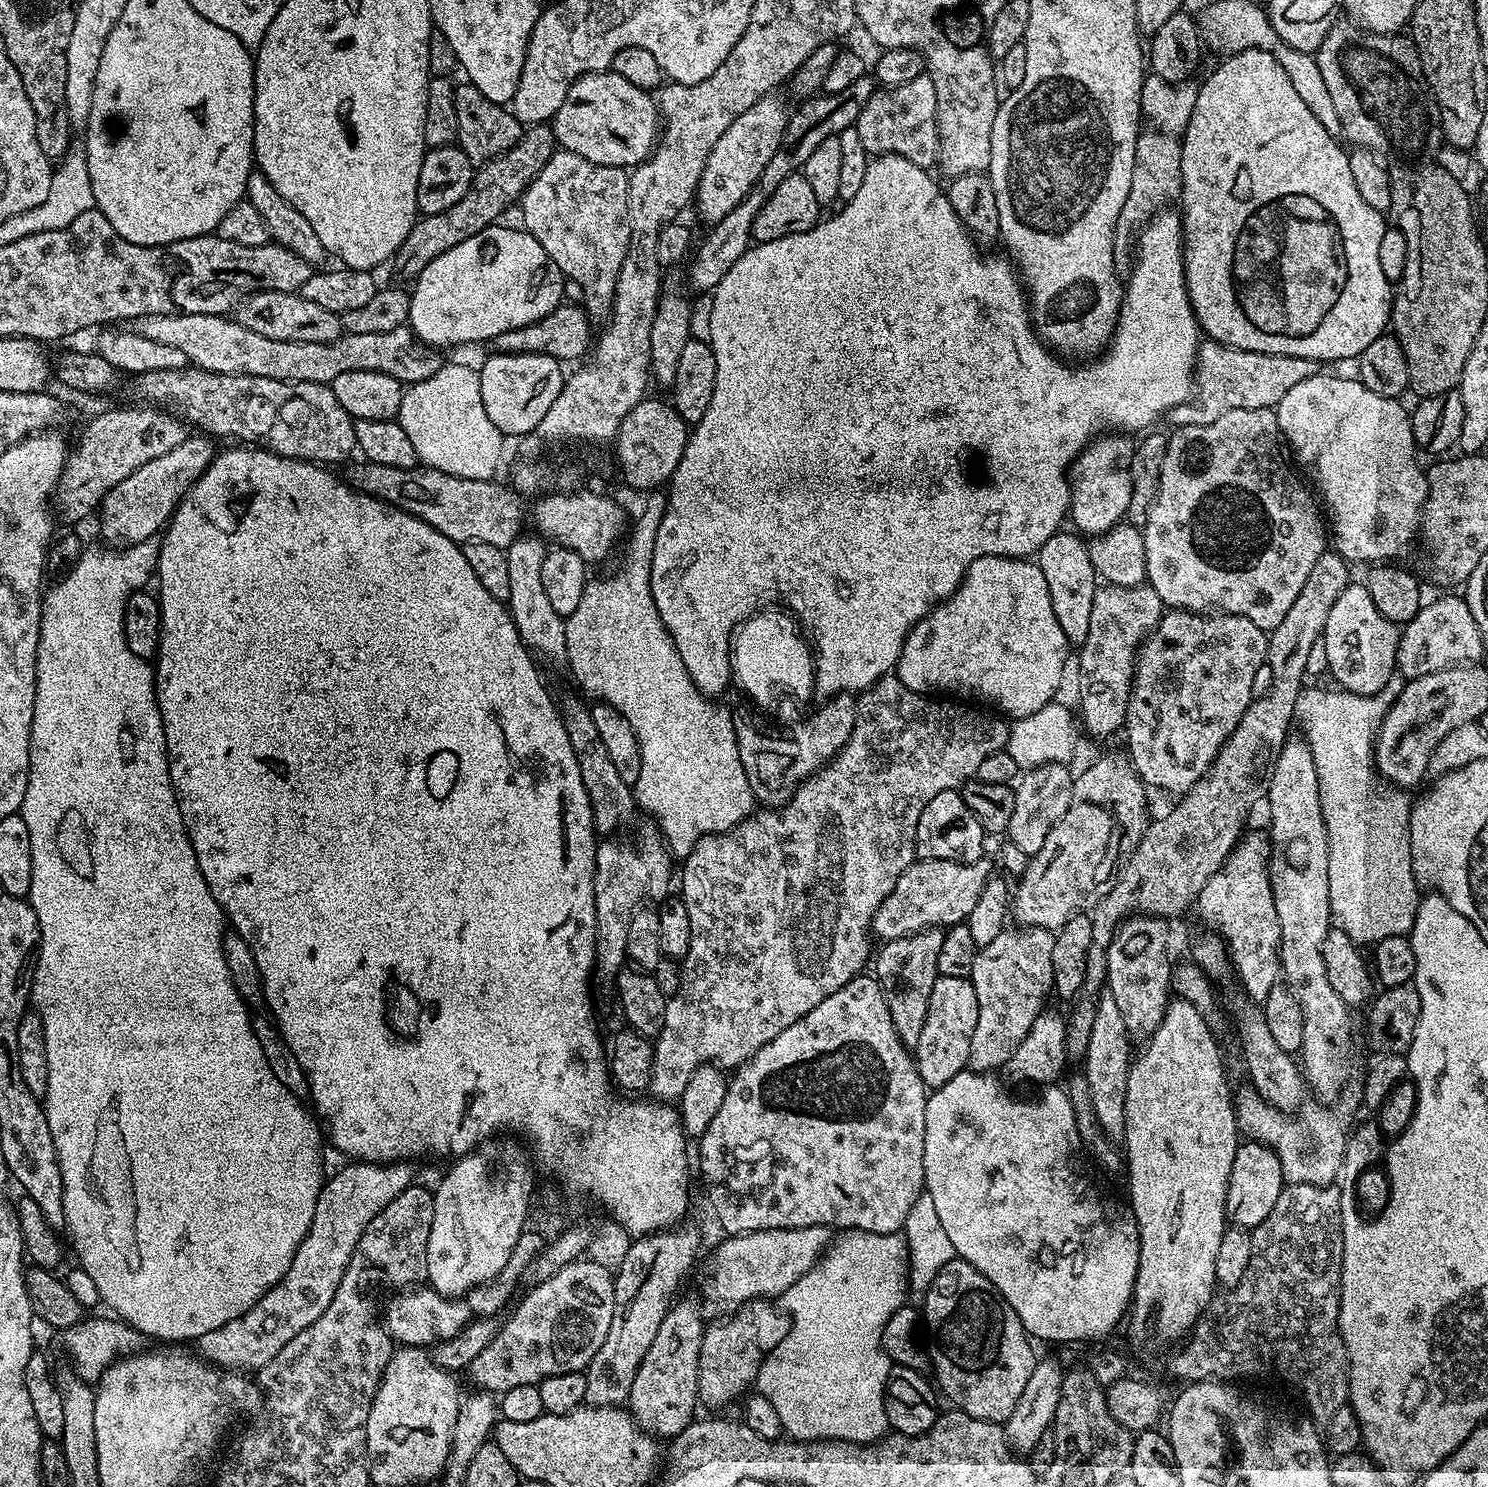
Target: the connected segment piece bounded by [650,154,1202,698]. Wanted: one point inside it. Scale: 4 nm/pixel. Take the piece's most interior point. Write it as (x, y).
(884, 414)

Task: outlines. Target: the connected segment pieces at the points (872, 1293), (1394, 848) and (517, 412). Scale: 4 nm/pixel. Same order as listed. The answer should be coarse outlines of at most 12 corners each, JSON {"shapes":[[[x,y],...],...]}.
{"shapes":[[[844,1230],[754,1384],[793,1440],[889,1431],[908,1244]],[[1406,681],[1300,689],[1333,919],[1357,945],[1411,933],[1411,799],[1375,736]],[[492,354],[482,406],[508,438],[535,430],[564,388],[552,356]]]}

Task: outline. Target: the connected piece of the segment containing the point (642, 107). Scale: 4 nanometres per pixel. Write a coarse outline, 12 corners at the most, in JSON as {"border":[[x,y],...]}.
{"border":[[587,72],[550,123],[557,145],[631,170],[662,127],[622,74]]}

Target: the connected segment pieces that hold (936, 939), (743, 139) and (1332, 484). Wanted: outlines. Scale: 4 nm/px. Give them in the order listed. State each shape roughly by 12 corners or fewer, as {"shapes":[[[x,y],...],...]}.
{"shapes":[[[945,929],[889,940],[874,975],[898,1038],[914,1050]],[[764,96],[710,150],[694,209],[722,222],[774,158],[789,109]],[[1331,374],[1274,409],[1345,560],[1392,562],[1428,497],[1399,399]]]}

